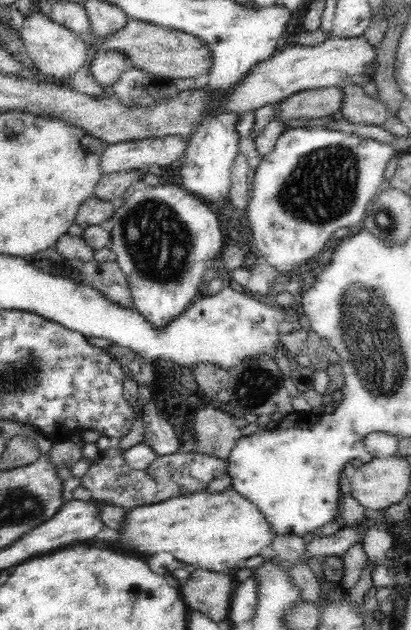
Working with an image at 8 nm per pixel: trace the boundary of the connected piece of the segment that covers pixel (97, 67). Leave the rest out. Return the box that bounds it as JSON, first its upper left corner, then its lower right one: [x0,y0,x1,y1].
[91,51,131,87]

